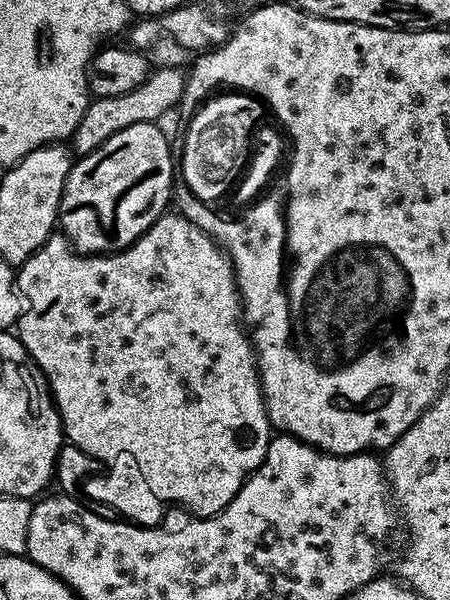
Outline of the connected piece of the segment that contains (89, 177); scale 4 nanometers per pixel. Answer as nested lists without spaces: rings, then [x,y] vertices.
[[[152,121],[132,123],[132,127],[116,131],[116,135],[100,143],[96,151],[77,158],[71,164],[70,174],[67,175],[62,188],[58,225],[79,254],[113,253],[119,247],[130,245],[140,236],[139,230],[134,230],[133,221],[142,225],[141,227],[153,225],[155,214],[163,208],[161,205],[165,203],[166,196],[170,193],[170,180],[176,177],[176,157],[175,154],[170,154],[170,141],[160,126],[161,124]]]

